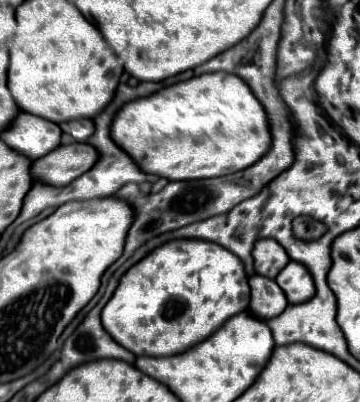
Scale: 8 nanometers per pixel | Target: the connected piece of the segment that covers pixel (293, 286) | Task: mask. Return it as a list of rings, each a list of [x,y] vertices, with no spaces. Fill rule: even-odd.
[[[290,261],[276,277],[278,287],[286,293],[290,305],[304,303],[314,297],[314,281],[308,269],[296,261]]]

